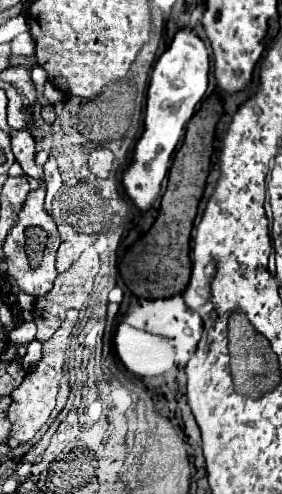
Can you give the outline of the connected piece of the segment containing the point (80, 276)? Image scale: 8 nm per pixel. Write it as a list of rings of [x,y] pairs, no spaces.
[[[89,247],[81,259],[73,265],[73,269],[65,271],[65,273],[59,273],[59,277],[55,279],[55,287],[45,295],[45,297],[39,297],[35,301],[35,307],[33,307],[33,315],[35,315],[35,325],[37,325],[37,339],[39,341],[47,341],[51,339],[51,335],[59,329],[59,325],[63,323],[65,315],[69,309],[81,309],[83,303],[87,301],[87,297],[91,295],[93,291],[93,283],[95,283],[95,277],[99,273],[99,255],[95,251],[95,247]]]

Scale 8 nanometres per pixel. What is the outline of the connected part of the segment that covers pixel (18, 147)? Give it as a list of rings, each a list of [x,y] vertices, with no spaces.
[[[19,129],[19,131],[11,131],[11,147],[13,147],[13,155],[17,159],[17,163],[21,165],[21,169],[35,179],[43,177],[43,167],[35,163],[35,139],[27,129]]]

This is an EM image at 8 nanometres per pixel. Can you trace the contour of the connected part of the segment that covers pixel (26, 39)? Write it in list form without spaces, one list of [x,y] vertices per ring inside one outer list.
[[[25,31],[25,33],[17,35],[17,37],[13,39],[13,43],[11,43],[11,51],[13,51],[13,55],[21,55],[21,57],[33,55],[33,53],[35,53],[35,41],[33,41],[31,33]]]

